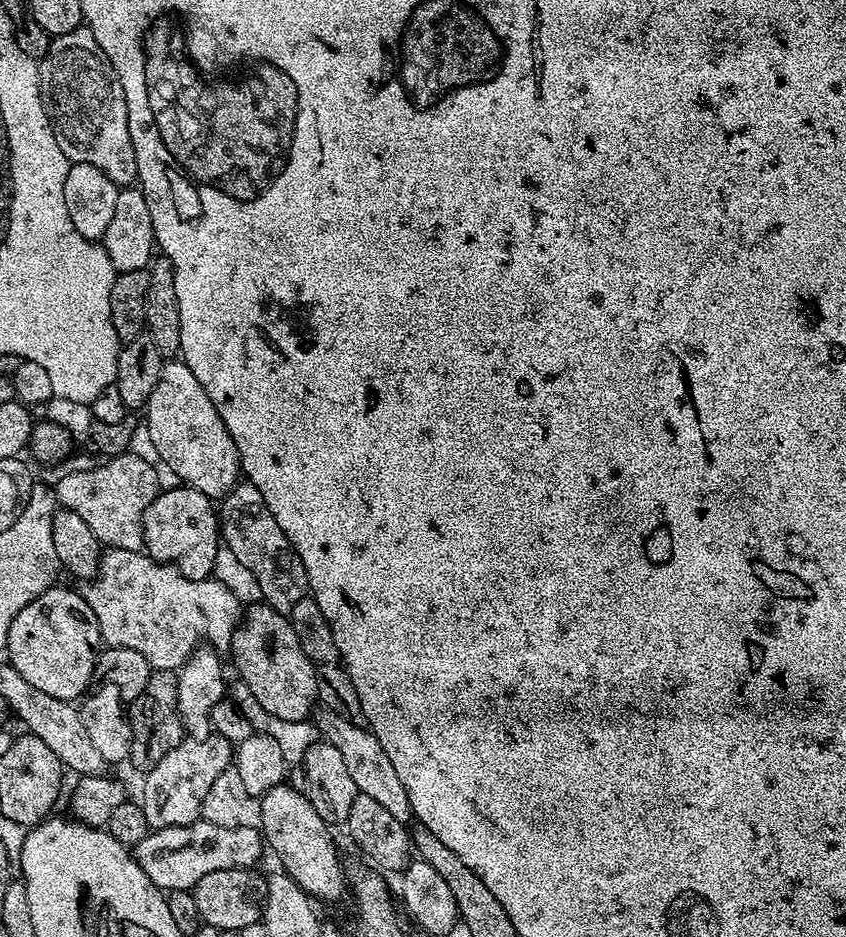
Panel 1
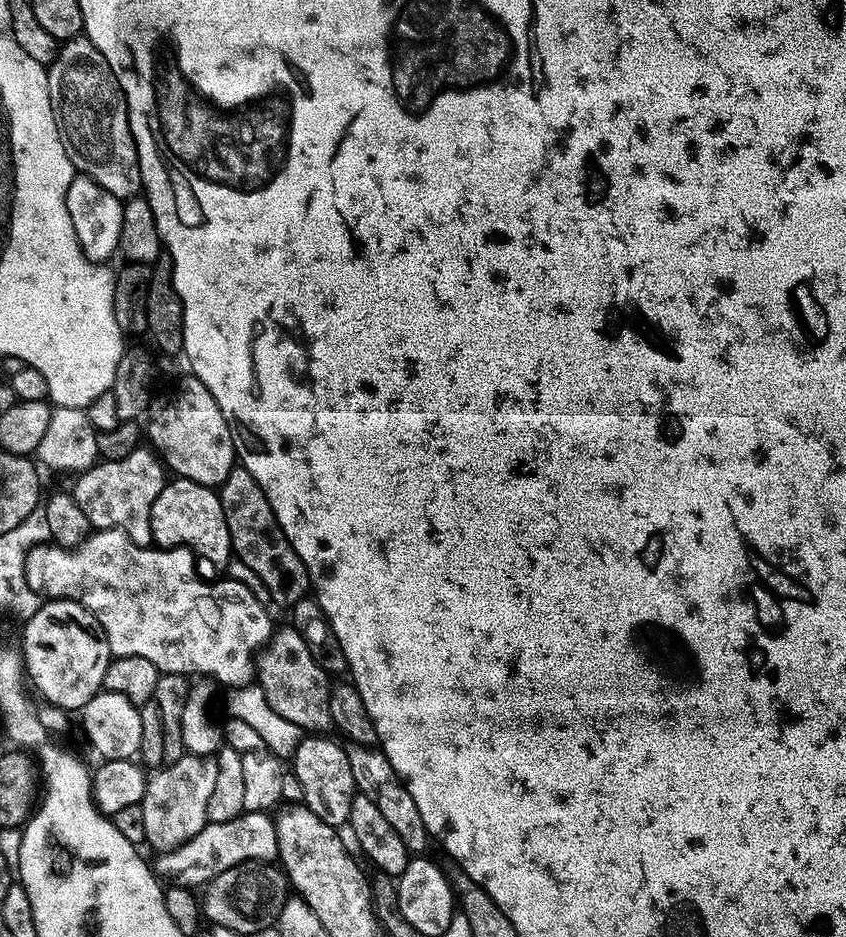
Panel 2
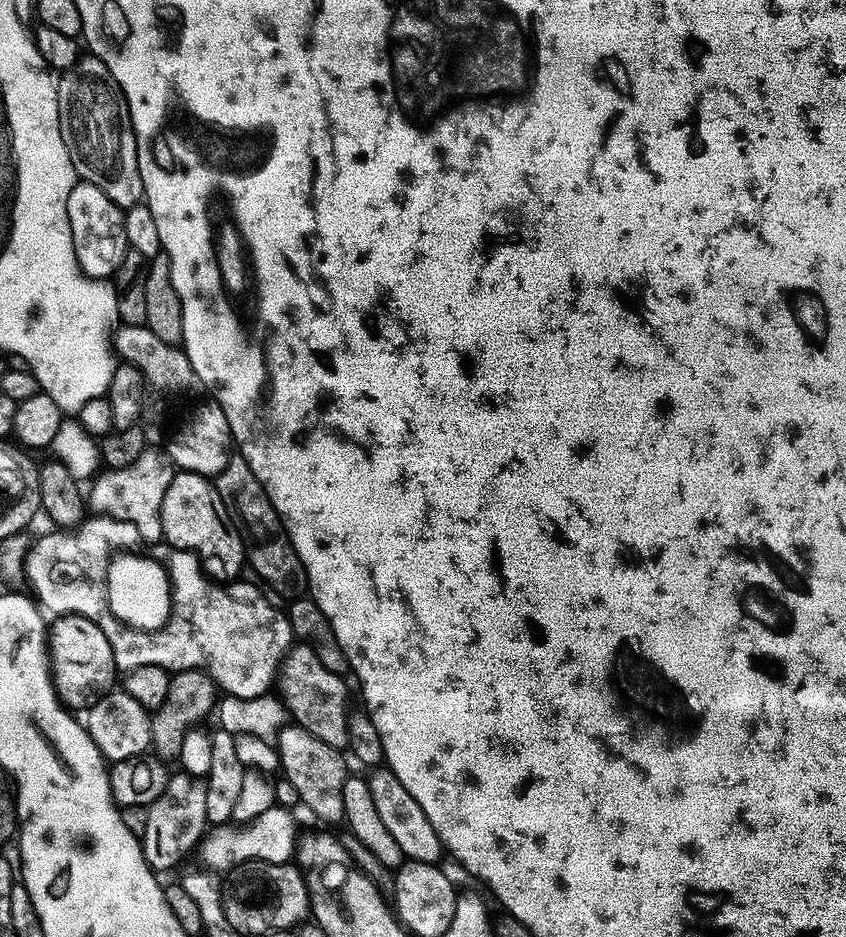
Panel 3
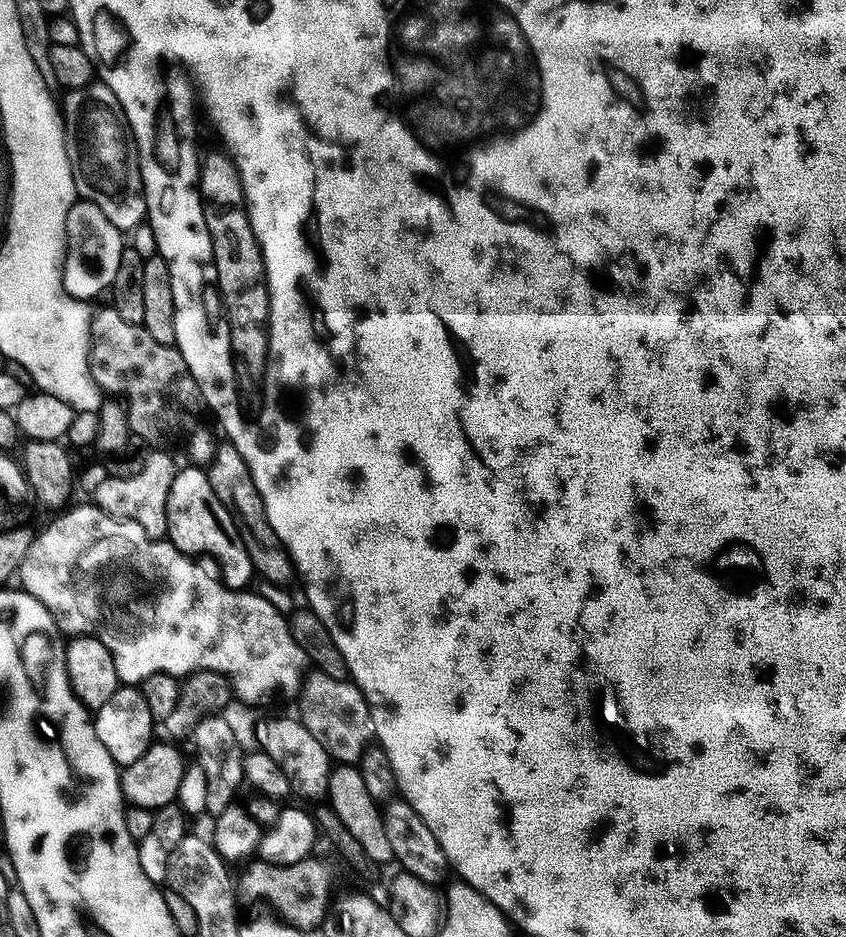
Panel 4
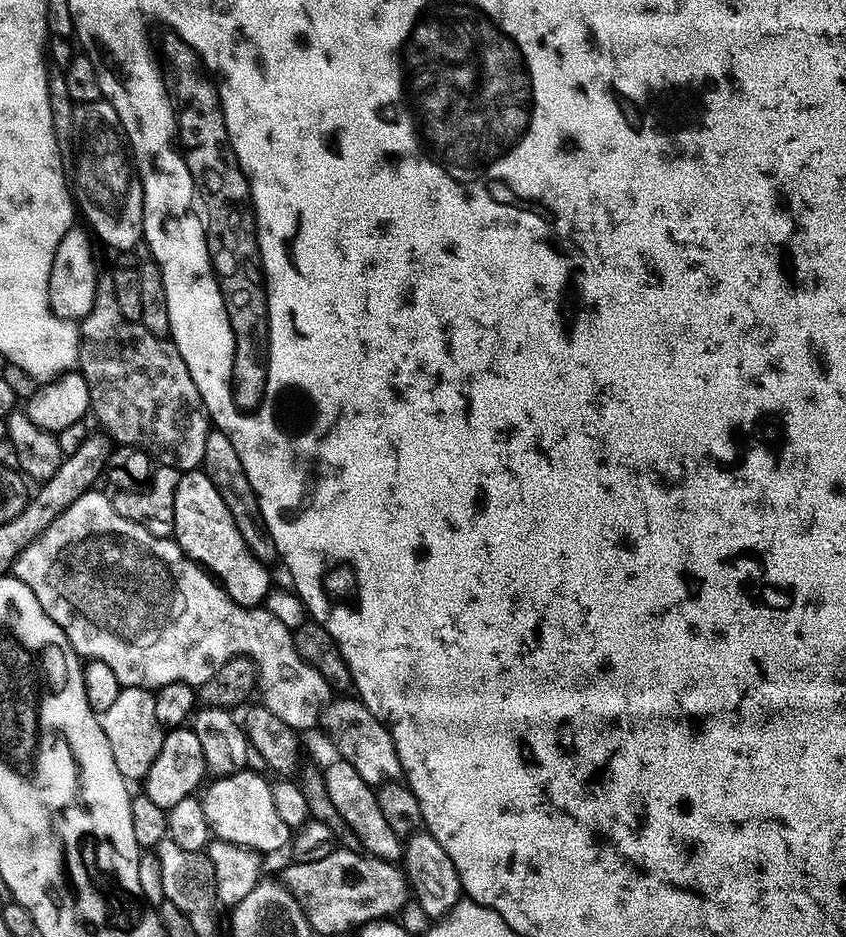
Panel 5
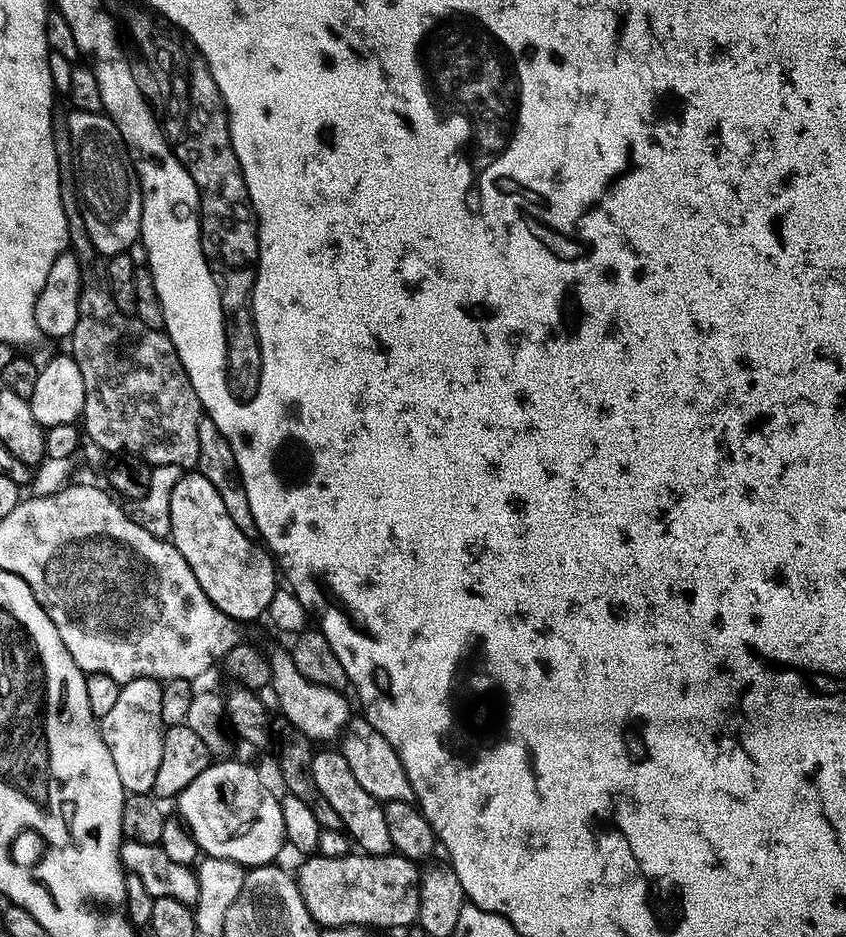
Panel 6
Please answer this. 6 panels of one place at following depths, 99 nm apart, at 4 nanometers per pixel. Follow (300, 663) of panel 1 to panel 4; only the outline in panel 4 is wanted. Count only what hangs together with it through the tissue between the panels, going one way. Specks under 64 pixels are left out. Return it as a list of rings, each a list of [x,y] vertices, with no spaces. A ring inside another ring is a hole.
[[[313,671],[302,685],[299,700],[298,719],[306,726],[306,730],[310,730],[310,734],[314,734],[314,738],[318,738],[318,742],[322,742],[329,757],[341,764],[359,765],[376,734],[364,693],[351,679],[339,680]]]

